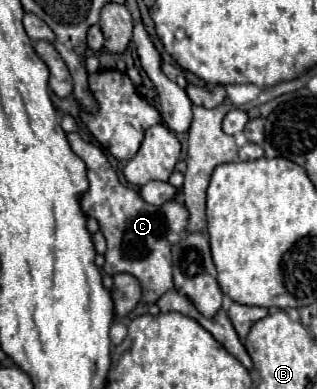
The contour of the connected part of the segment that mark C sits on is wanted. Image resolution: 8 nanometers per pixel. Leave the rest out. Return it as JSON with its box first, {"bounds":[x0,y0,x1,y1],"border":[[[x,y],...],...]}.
{"bounds":[67,133,189,305],"border":[[[77,133],[67,135],[67,139],[75,155],[81,157],[87,165],[89,191],[81,199],[81,209],[85,215],[91,215],[99,221],[99,227],[107,239],[107,253],[103,265],[105,273],[111,277],[115,277],[117,273],[133,275],[141,285],[141,299],[153,305],[163,293],[173,287],[171,247],[181,241],[181,235],[187,233],[189,211],[177,201],[167,201],[159,207],[147,205],[135,189],[121,185],[117,173],[113,171],[111,163],[99,147],[85,143]]]}

